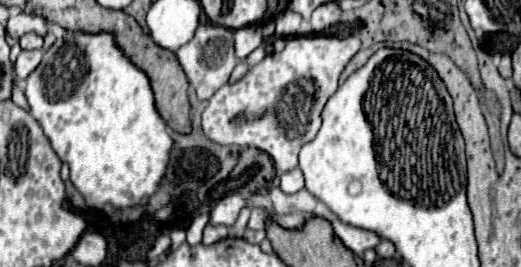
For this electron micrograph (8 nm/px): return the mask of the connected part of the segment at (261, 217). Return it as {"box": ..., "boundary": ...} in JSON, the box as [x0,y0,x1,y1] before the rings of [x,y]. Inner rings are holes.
{"box":[247,208,271,230],"boundary":[[[255,208],[255,210],[251,212],[251,218],[249,218],[247,228],[251,228],[251,230],[263,230],[263,228],[265,228],[265,222],[267,222],[269,218],[271,218],[271,214],[269,214],[267,210]]]}

